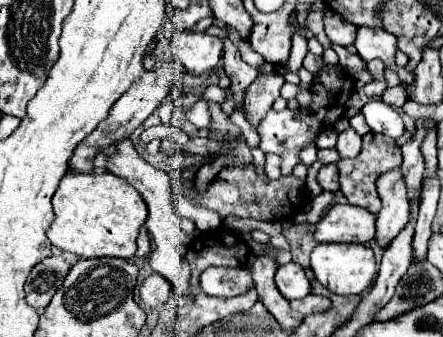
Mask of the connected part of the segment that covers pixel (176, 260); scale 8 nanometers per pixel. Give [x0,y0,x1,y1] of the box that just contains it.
[105,138,191,289]

